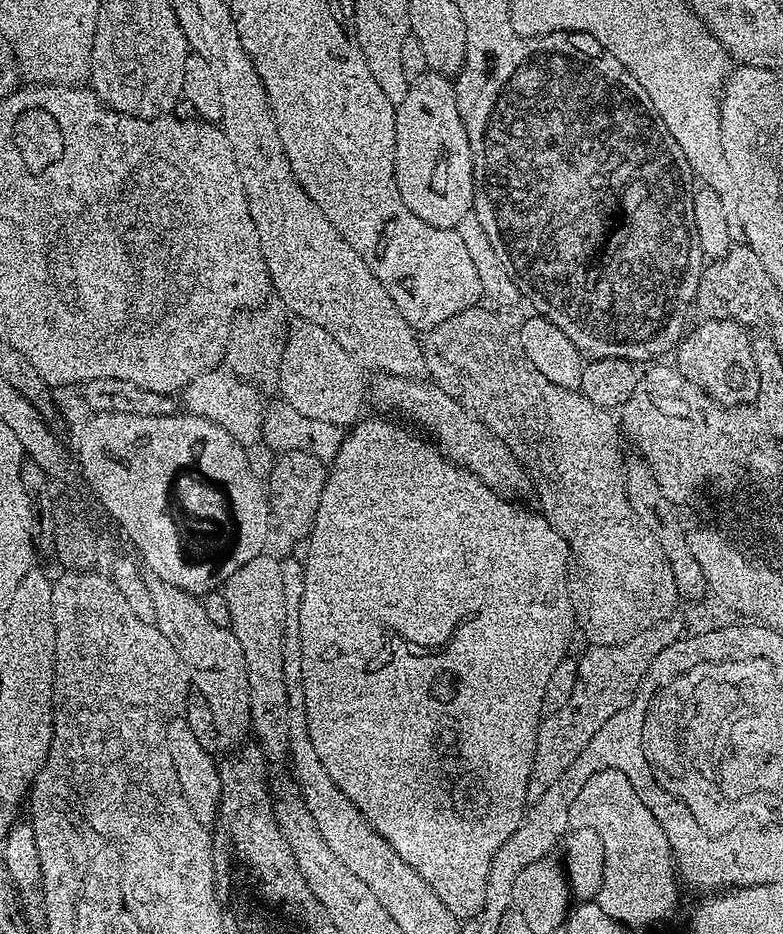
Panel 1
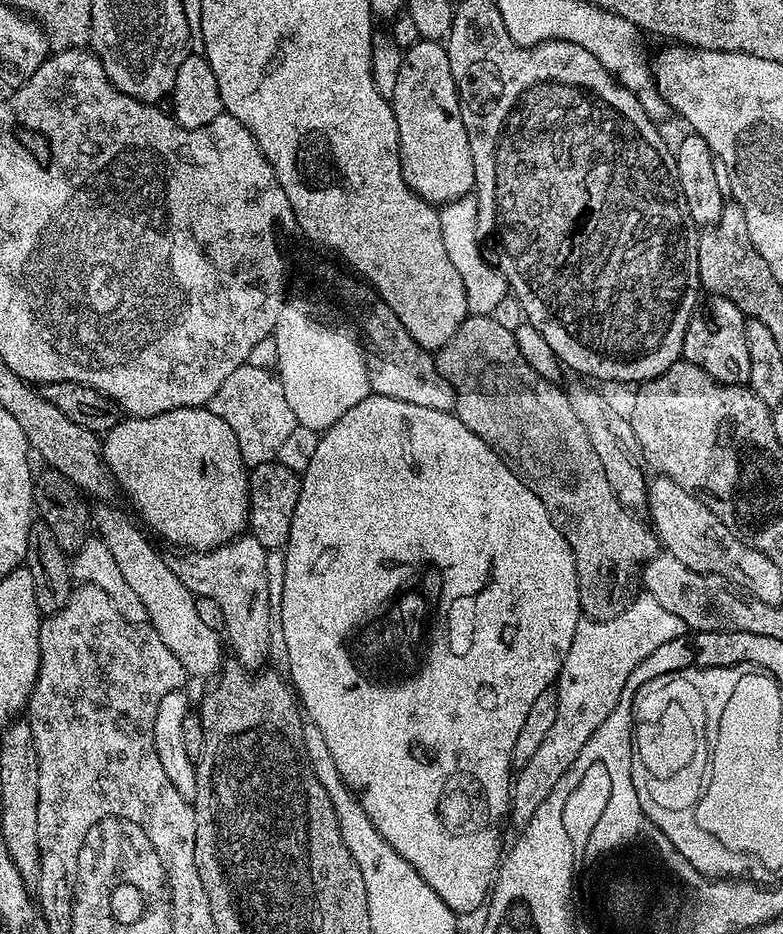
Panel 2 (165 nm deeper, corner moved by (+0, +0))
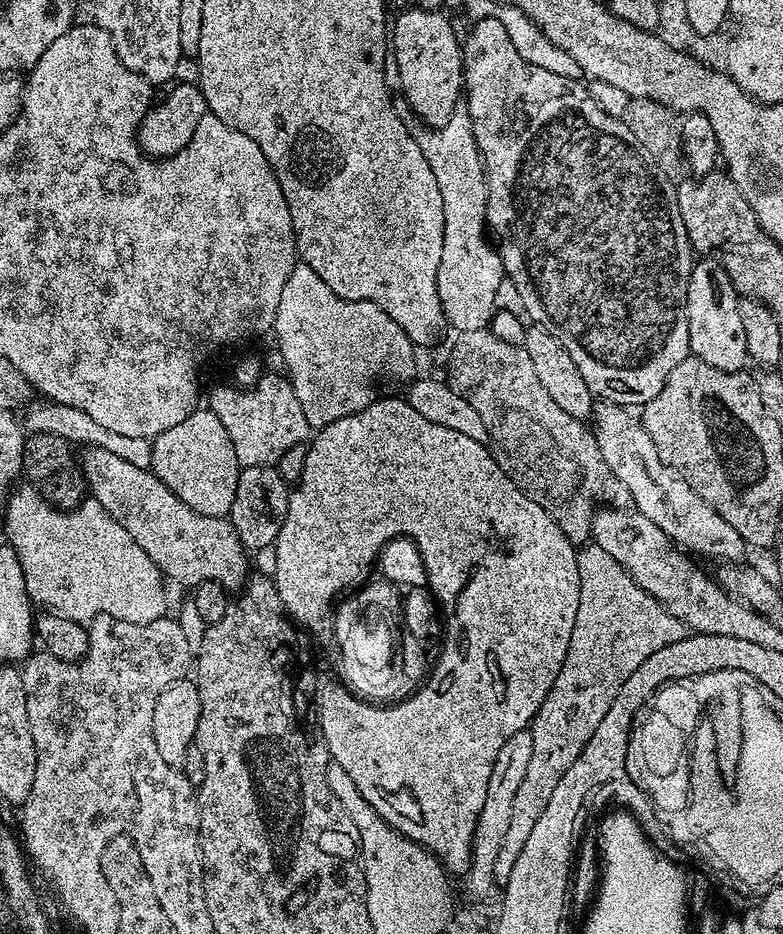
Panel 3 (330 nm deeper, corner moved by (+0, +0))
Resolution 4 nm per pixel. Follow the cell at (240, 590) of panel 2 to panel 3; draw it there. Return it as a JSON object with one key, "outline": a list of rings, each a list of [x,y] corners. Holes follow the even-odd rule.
{"outline":[[[85,447],[78,463],[91,499],[97,500],[106,514],[146,550],[161,576],[171,583],[185,584],[188,590],[202,582],[218,582],[229,590],[244,587],[250,575],[250,552],[238,538],[231,519],[190,510],[151,470],[133,466],[110,454],[110,450]]]}

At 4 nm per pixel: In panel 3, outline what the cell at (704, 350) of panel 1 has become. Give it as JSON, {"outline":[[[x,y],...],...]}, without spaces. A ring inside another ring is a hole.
{"outline":[[[700,258],[693,263],[686,306],[688,351],[706,362],[706,366],[714,366],[714,370],[742,372],[749,367],[746,330],[742,330],[742,318],[738,314],[740,299],[736,287],[718,260]]]}

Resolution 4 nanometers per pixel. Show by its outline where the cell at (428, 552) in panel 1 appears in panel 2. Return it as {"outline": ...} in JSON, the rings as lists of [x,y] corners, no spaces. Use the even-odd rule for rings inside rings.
{"outline":[[[370,394],[365,400],[358,402],[358,406],[350,406],[350,410],[346,410],[346,414],[342,414],[342,418],[338,418],[338,422],[334,422],[334,426],[325,428],[323,432],[319,433],[314,456],[310,458],[310,464],[306,466],[300,476],[298,506],[294,506],[294,522],[290,522],[290,538],[282,551],[286,562],[286,579],[282,581],[282,594],[278,597],[278,626],[282,630],[282,638],[286,638],[286,654],[288,655],[286,676],[302,705],[303,715],[311,724],[318,726],[318,731],[322,733],[322,738],[326,741],[326,750],[330,750],[330,758],[334,758],[334,766],[338,766],[338,774],[342,774],[346,786],[356,795],[362,810],[366,810],[366,818],[370,818],[370,822],[374,822],[374,830],[378,830],[378,834],[382,834],[382,838],[386,838],[386,842],[390,842],[390,846],[394,846],[394,850],[398,850],[398,854],[402,854],[402,858],[406,858],[406,862],[410,862],[410,866],[414,866],[414,870],[418,870],[422,882],[426,882],[426,886],[430,886],[430,890],[434,890],[434,894],[438,894],[438,898],[442,898],[442,902],[446,902],[446,906],[451,912],[463,914],[463,912],[472,912],[475,908],[481,907],[480,909],[483,909],[498,875],[502,859],[500,843],[504,840],[504,824],[506,828],[506,821],[510,816],[512,781],[514,779],[514,765],[512,763],[514,742],[518,739],[518,733],[522,731],[530,706],[538,699],[538,694],[549,691],[555,685],[556,677],[562,670],[562,662],[566,658],[566,650],[570,650],[570,642],[574,642],[574,630],[582,619],[580,587],[578,586],[578,574],[576,573],[576,563],[571,546],[558,530],[558,526],[554,526],[554,522],[550,518],[546,506],[542,506],[538,494],[534,494],[534,490],[527,488],[510,470],[510,466],[506,466],[506,462],[502,462],[502,458],[498,458],[496,451],[490,446],[486,446],[486,442],[482,442],[482,438],[478,438],[478,434],[474,434],[474,430],[470,430],[470,426],[466,426],[466,422],[462,422],[456,417],[455,411],[430,410],[430,406],[414,406],[414,402],[398,402],[398,398],[386,398],[385,396]],[[424,556],[428,556],[428,560],[436,560],[436,564],[440,564],[440,568],[444,568],[444,612],[440,612],[440,632],[436,632],[436,644],[432,644],[432,656],[428,656],[428,668],[424,668],[424,672],[420,672],[420,676],[416,676],[416,680],[412,680],[412,684],[400,684],[400,688],[376,688],[376,684],[368,684],[368,680],[360,680],[360,672],[356,672],[356,668],[352,668],[352,660],[348,660],[348,652],[344,649],[344,644],[350,638],[350,634],[360,631],[360,627],[365,622],[375,620],[378,610],[382,610],[382,606],[393,603],[399,597],[400,593],[404,591],[408,576],[412,576],[412,568],[416,568],[416,564],[420,564],[420,560],[424,560]]]}

